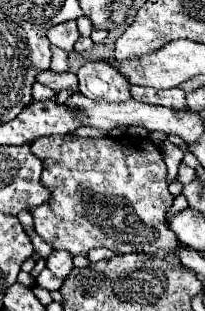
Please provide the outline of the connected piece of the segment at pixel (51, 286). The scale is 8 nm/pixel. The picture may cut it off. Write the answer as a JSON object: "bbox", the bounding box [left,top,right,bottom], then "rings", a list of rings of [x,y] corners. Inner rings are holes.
{"bbox":[36,268,64,290],"rings":[[[44,268],[40,272],[40,276],[36,278],[36,282],[38,282],[38,286],[42,286],[46,290],[60,290],[62,284],[64,284],[64,280],[62,278],[56,278],[48,268]]]}

